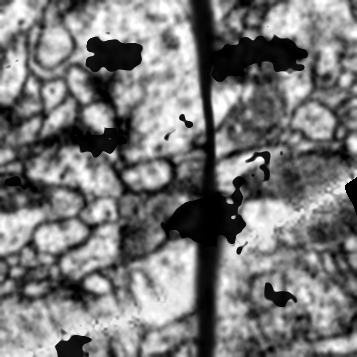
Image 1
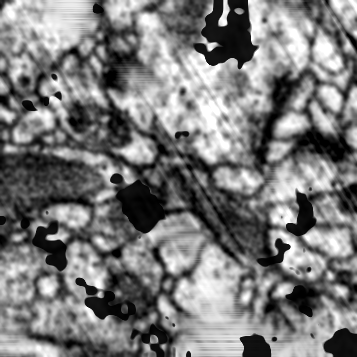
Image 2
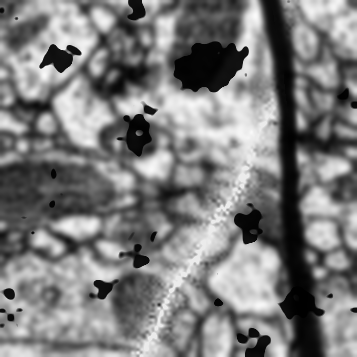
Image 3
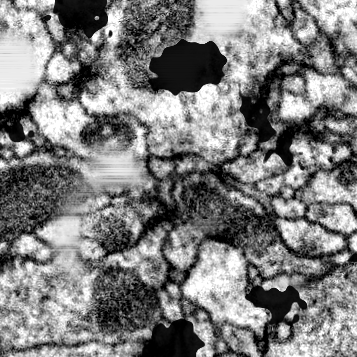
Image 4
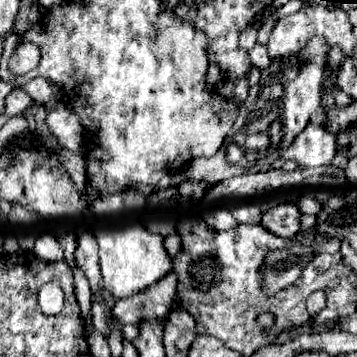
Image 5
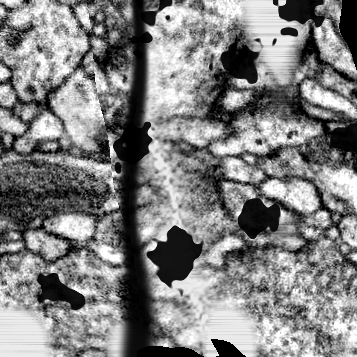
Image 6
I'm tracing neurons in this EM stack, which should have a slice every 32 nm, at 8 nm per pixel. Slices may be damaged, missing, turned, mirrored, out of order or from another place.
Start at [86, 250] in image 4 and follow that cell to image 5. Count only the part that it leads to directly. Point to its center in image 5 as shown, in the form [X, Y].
[218, 220]

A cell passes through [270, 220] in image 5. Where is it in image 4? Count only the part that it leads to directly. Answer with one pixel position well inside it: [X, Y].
[27, 246]

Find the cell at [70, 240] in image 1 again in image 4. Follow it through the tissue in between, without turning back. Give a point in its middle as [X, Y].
[337, 217]

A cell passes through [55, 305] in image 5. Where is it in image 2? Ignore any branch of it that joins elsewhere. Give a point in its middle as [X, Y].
[283, 332]

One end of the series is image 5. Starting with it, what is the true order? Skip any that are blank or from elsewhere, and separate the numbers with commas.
5, 1, 2, 6, 3, 4

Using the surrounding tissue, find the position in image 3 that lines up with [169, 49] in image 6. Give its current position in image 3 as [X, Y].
[230, 104]

